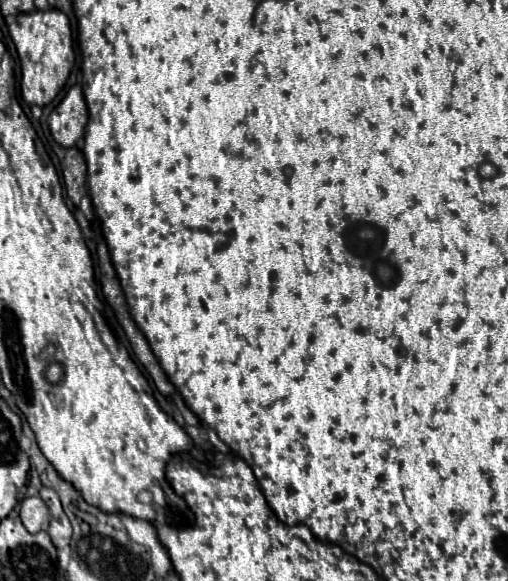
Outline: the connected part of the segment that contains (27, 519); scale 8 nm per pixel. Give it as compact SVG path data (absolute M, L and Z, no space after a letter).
M25 497L21 501L21 521L29 533L39 533L49 529L51 521L51 511L41 501L41 497Z

